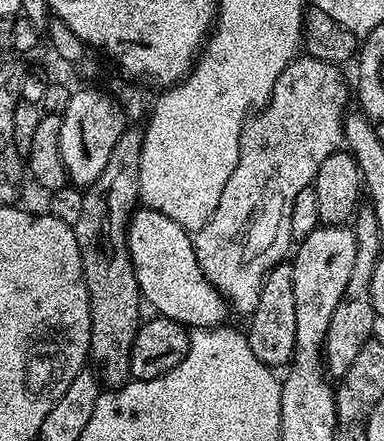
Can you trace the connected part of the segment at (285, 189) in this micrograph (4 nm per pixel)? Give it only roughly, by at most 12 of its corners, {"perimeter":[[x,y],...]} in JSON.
{"perimeter":[[298,56],[249,117],[196,259],[251,316],[348,86]]}

